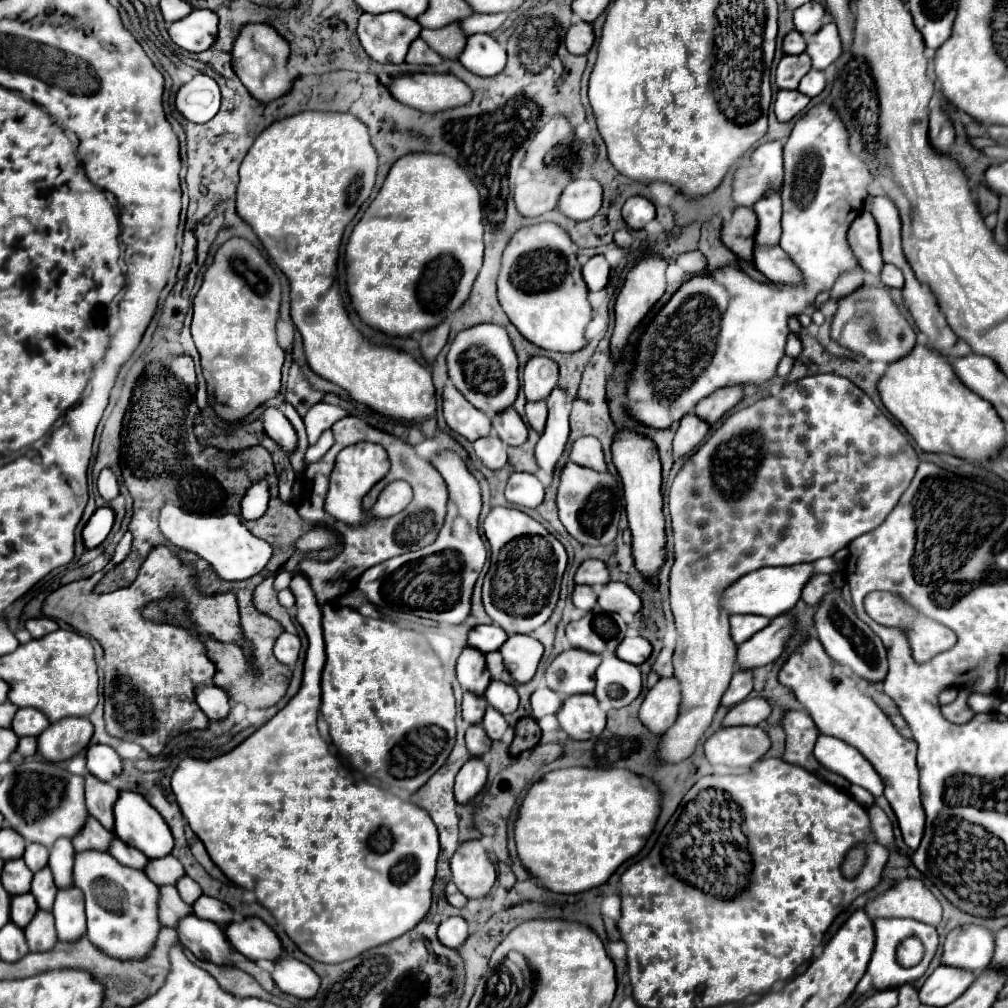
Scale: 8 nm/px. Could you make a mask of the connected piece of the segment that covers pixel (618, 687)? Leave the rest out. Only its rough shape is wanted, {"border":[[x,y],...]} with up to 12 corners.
{"border":[[616,656],[596,670],[602,710],[628,706],[642,690],[640,670]]}

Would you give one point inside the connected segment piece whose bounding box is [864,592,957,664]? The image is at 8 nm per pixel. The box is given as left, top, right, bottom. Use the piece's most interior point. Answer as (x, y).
(926, 638)

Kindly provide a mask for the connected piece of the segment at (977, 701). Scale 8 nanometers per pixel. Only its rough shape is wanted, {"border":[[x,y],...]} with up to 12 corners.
{"border":[[972,694],[974,712],[994,712],[1002,704],[1000,694]]}

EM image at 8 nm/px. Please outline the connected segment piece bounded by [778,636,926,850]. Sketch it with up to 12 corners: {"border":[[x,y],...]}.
{"border":[[810,636],[778,682],[820,734],[858,748],[916,850],[916,742]]}

